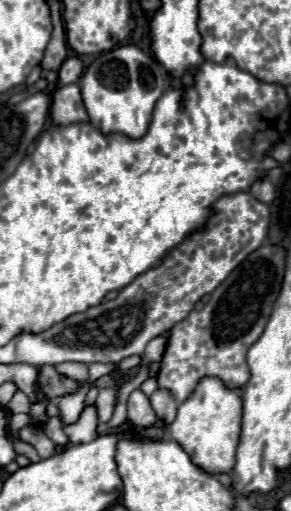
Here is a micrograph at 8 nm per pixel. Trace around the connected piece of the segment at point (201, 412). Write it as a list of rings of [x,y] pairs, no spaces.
[[[204,376],[194,392],[178,406],[176,420],[168,426],[168,434],[184,448],[192,462],[208,474],[232,472],[234,454],[240,438],[240,418],[242,398],[238,390],[228,388],[220,378]]]

